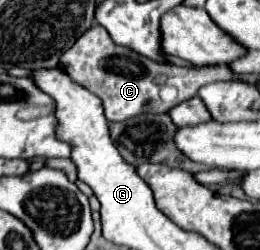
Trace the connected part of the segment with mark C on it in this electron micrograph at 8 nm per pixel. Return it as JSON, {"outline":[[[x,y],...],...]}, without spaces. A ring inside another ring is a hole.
{"outline":[[[94,23],[76,43],[60,57],[60,69],[78,85],[94,93],[102,99],[104,115],[108,121],[124,121],[140,113],[168,113],[172,107],[176,107],[182,101],[188,101],[196,95],[196,91],[202,85],[208,85],[212,81],[224,81],[234,79],[232,71],[224,65],[216,67],[200,67],[200,69],[184,69],[176,65],[158,65],[152,63],[136,53],[132,53],[126,47],[114,45],[110,41],[110,35],[104,27]],[[164,87],[176,89],[176,99],[162,101],[160,91]]]}

